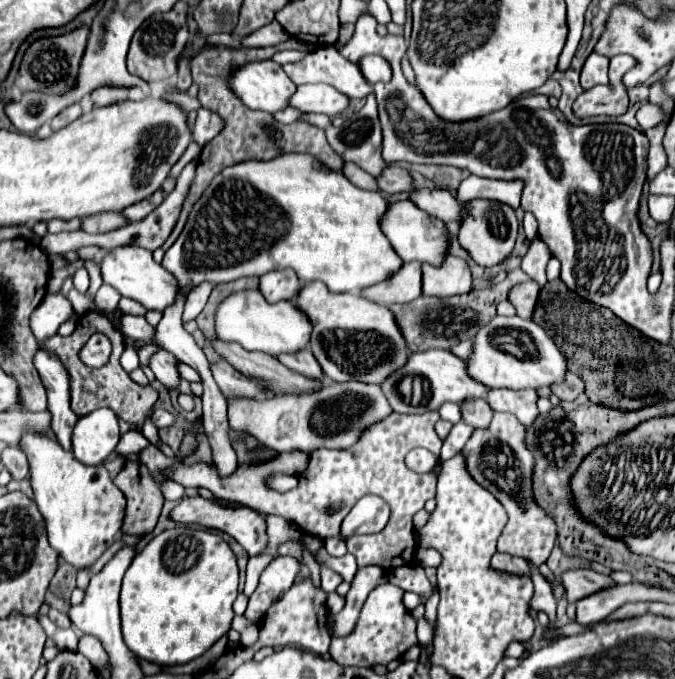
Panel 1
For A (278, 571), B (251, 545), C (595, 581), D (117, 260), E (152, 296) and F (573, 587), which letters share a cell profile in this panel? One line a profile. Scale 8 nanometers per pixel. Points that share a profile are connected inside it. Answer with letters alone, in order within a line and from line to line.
A
B
C F
D E

